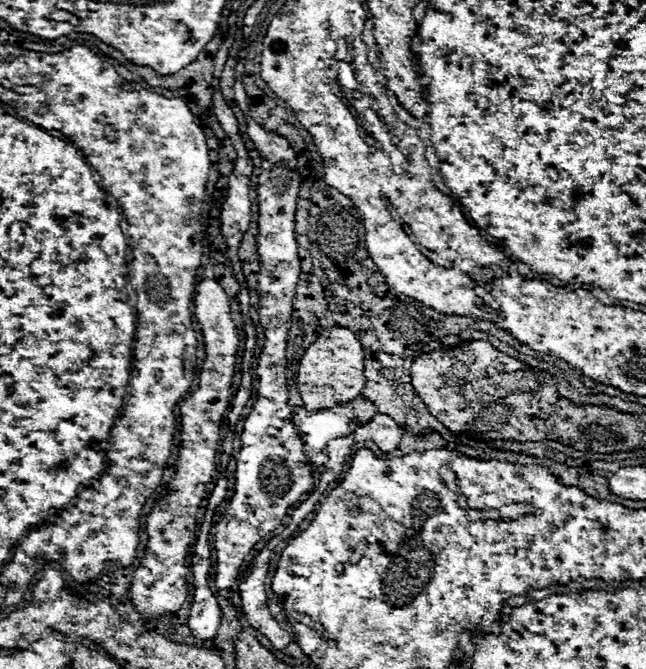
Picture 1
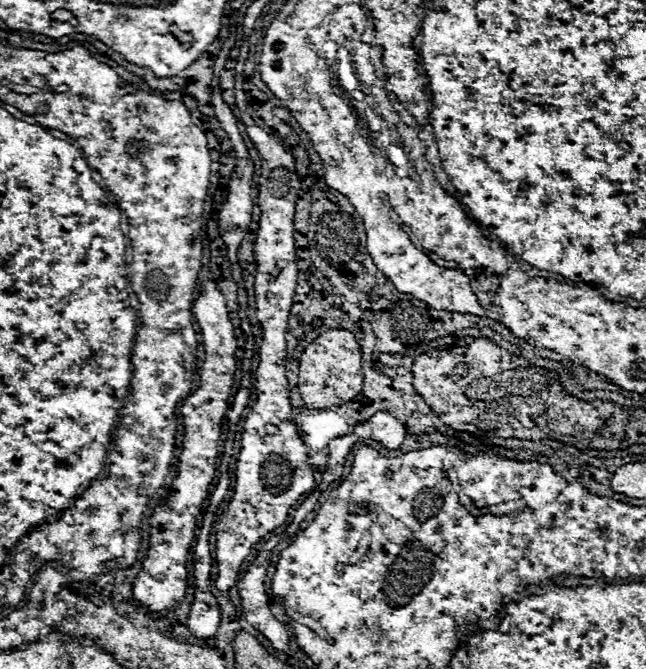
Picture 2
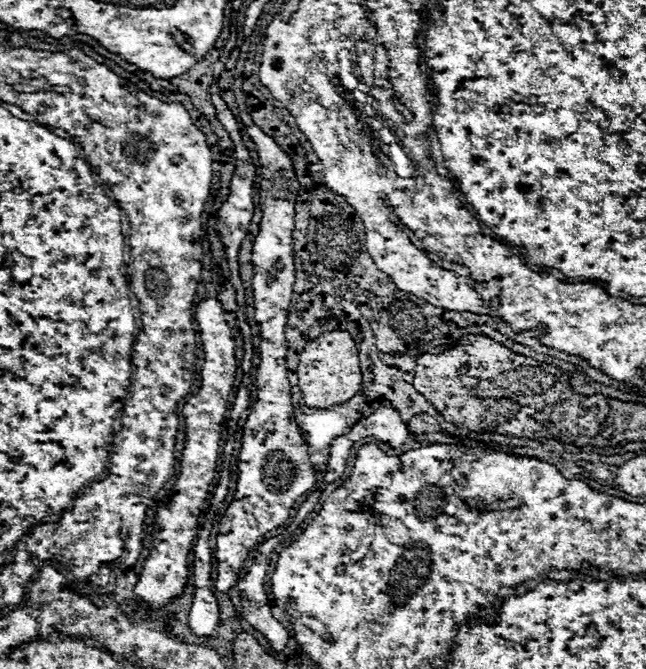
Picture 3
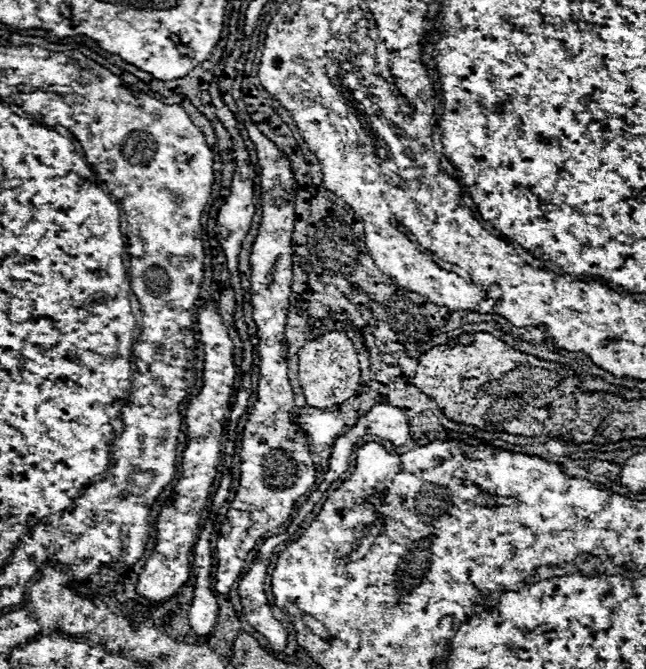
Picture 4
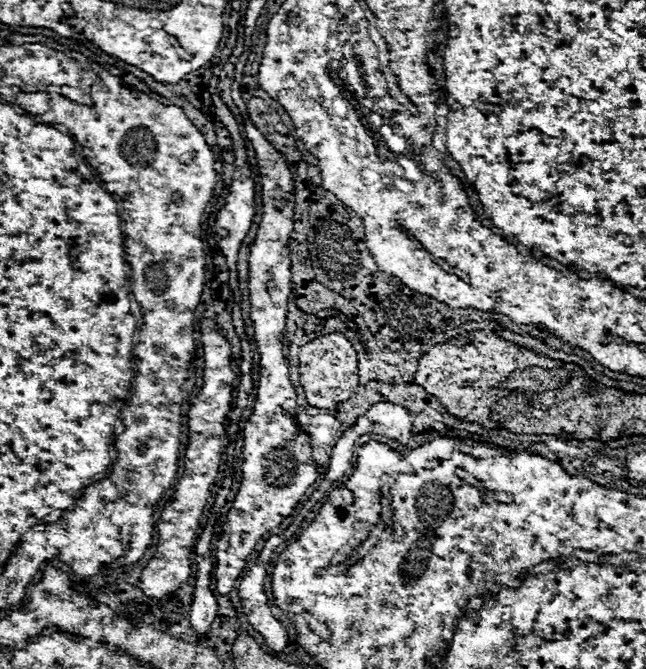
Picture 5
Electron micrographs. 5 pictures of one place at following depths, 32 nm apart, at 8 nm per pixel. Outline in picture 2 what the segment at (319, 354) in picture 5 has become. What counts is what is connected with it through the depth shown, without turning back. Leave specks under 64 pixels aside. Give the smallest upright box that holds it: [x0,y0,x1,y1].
[298,328,364,410]

